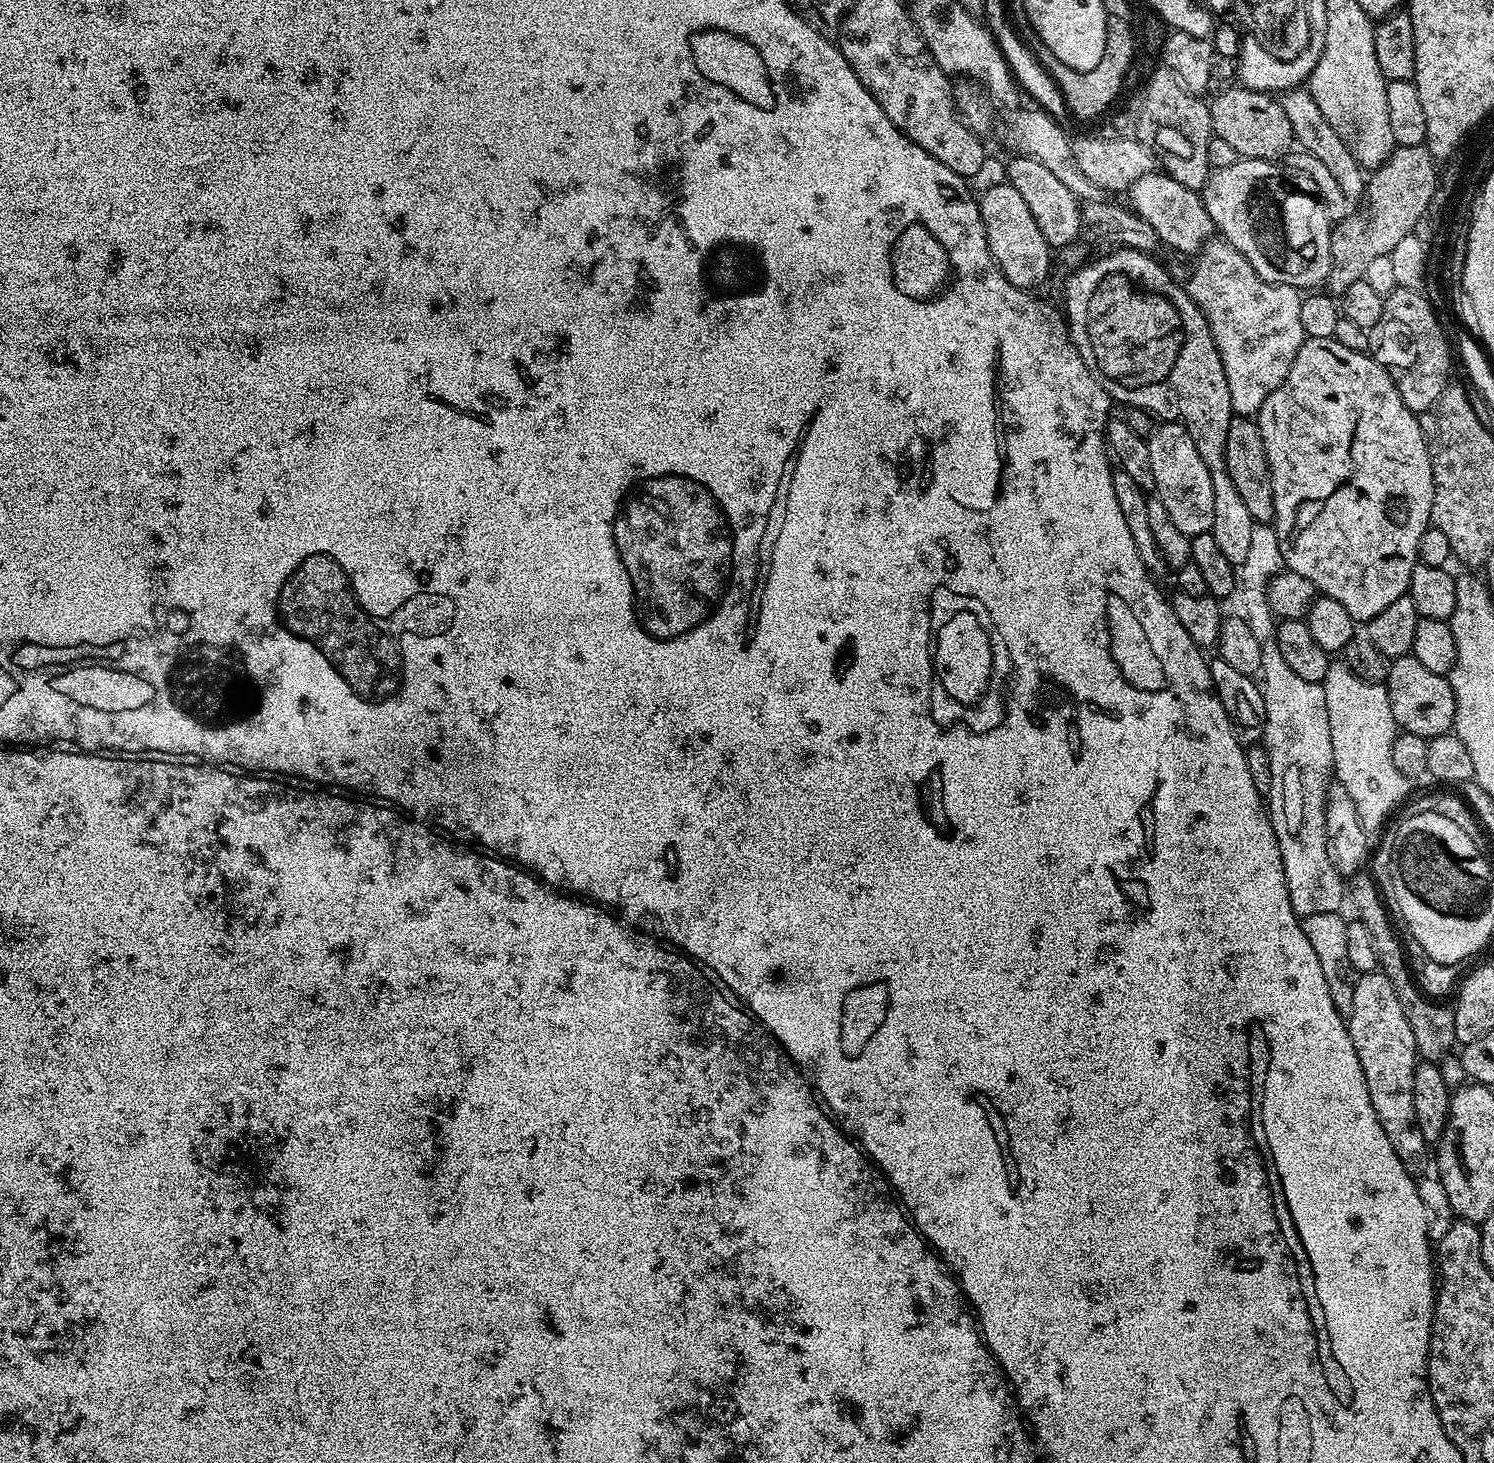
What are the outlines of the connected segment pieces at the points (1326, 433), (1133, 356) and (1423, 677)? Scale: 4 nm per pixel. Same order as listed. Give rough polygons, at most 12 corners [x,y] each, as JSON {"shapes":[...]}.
{"shapes":[[[1307,338],[1258,423],[1284,568],[1374,619],[1430,527],[1417,413]],[[1119,246],[1069,278],[1098,379],[1189,432],[1211,528],[1246,562],[1257,523],[1226,470],[1234,413],[1200,307]],[[1411,654],[1389,664],[1397,729],[1425,738],[1456,722],[1451,679]]]}

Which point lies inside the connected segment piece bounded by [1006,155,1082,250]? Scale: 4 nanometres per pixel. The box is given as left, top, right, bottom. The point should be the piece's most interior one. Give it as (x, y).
(1058, 213)

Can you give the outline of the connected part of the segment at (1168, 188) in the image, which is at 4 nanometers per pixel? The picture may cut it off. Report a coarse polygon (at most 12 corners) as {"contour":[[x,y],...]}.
{"contour":[[1163,171],[1128,189],[1161,245],[1199,253],[1213,239],[1201,193]]}

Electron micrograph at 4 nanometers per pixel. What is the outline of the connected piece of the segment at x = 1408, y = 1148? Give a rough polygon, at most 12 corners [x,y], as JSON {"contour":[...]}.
{"contour":[[1386,974],[1357,975],[1346,1018],[1374,1114],[1419,1173],[1414,1033]]}

